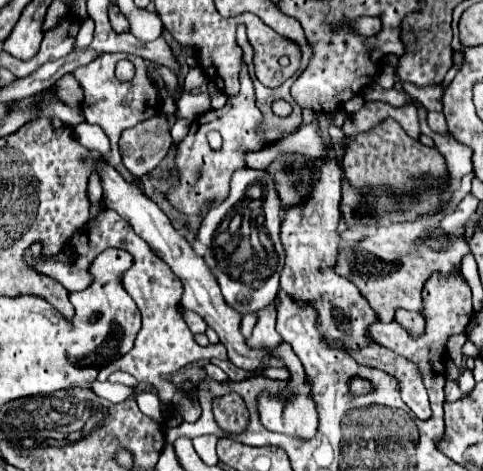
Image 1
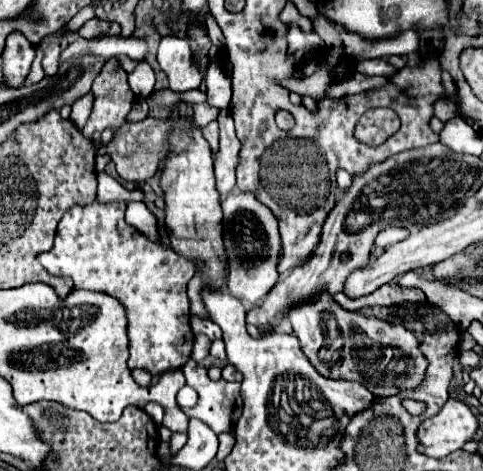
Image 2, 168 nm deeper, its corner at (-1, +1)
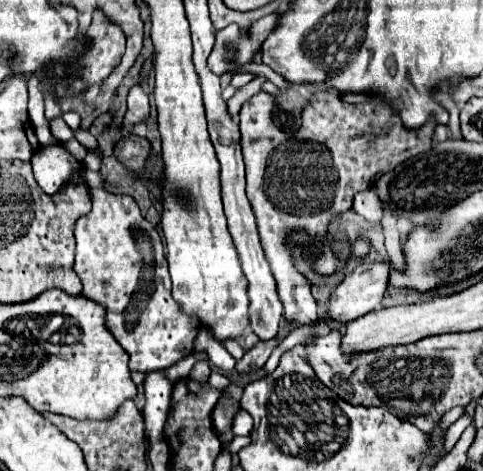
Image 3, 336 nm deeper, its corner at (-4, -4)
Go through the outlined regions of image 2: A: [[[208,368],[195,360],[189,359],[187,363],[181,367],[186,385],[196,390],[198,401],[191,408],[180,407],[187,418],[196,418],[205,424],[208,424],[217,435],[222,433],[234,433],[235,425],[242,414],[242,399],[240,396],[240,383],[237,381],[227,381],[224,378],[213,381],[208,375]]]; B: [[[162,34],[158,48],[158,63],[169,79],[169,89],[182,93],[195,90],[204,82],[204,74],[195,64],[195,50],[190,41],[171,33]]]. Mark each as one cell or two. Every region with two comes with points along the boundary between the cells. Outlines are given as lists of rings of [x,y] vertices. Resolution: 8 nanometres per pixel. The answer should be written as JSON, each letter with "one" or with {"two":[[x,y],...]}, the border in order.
{"A":"one","B":"one"}

